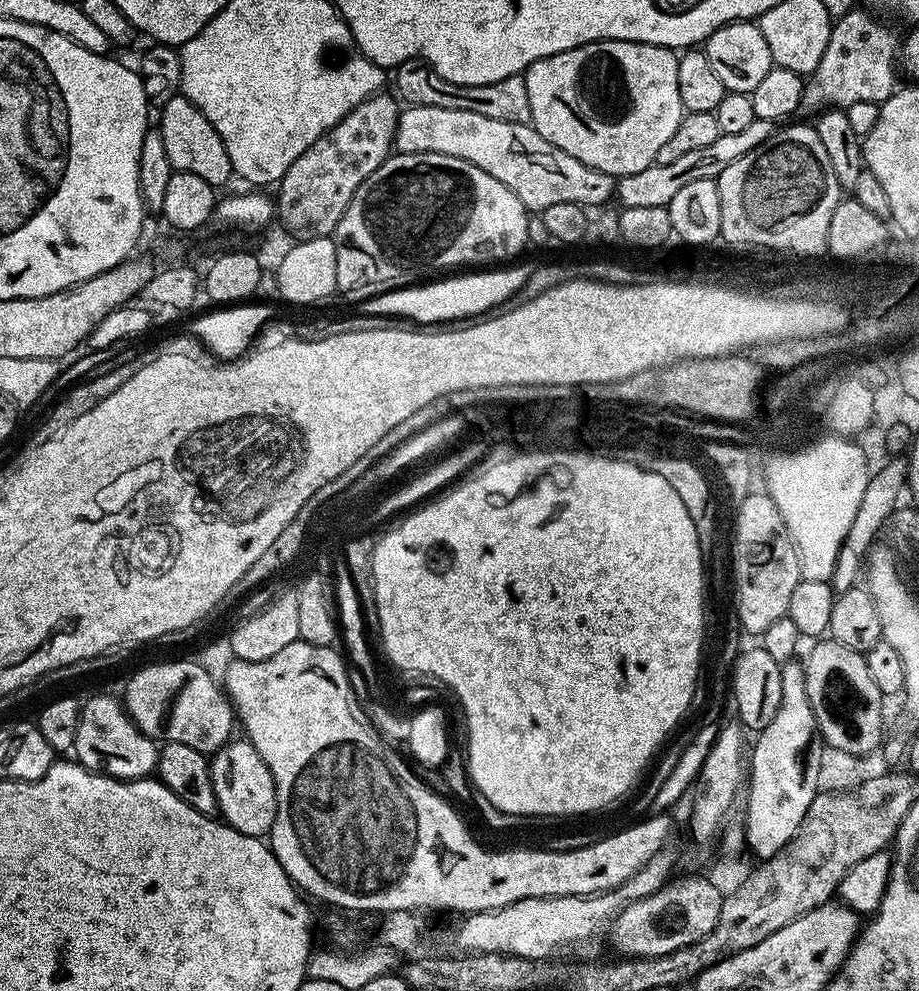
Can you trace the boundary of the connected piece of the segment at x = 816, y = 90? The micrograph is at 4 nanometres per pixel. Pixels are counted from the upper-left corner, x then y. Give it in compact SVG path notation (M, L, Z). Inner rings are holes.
M848 12L833 23L826 54L822 54L822 62L818 62L814 75L804 85L801 113L819 114L829 106L847 110L854 102L881 105L896 91L901 37L890 25L871 16L876 14L868 12Z

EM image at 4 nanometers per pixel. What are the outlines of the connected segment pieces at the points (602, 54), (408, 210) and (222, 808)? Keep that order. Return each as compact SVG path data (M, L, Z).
M595 40L589 44L578 46L574 50L566 50L562 54L554 54L550 58L542 58L530 65L523 73L526 82L526 94L530 94L531 127L535 128L546 142L558 146L558 150L566 150L578 162L590 166L599 172L605 172L617 178L626 174L638 174L638 170L646 170L646 166L656 163L658 149L668 141L678 130L678 122L682 122L685 110L682 106L682 94L678 94L678 56L673 49L654 46L653 44L639 44L633 40Z
M415 152L414 154L392 154L384 160L380 166L360 186L354 194L351 202L345 208L341 221L338 222L334 233L334 241L337 250L337 286L336 291L340 296L344 295L348 300L363 302L374 296L382 295L384 292L394 291L399 288L407 288L431 277L431 272L440 272L443 268L456 268L459 264L472 264L468 266L488 266L491 260L508 260L511 256L516 256L524 247L529 247L527 222L530 210L498 178L486 174L478 166L466 162L457 156L450 154L434 154L433 152Z
M233 738L211 757L210 767L216 806L223 823L247 836L267 837L276 817L276 787L266 762L262 762L262 754L254 750L247 738Z

